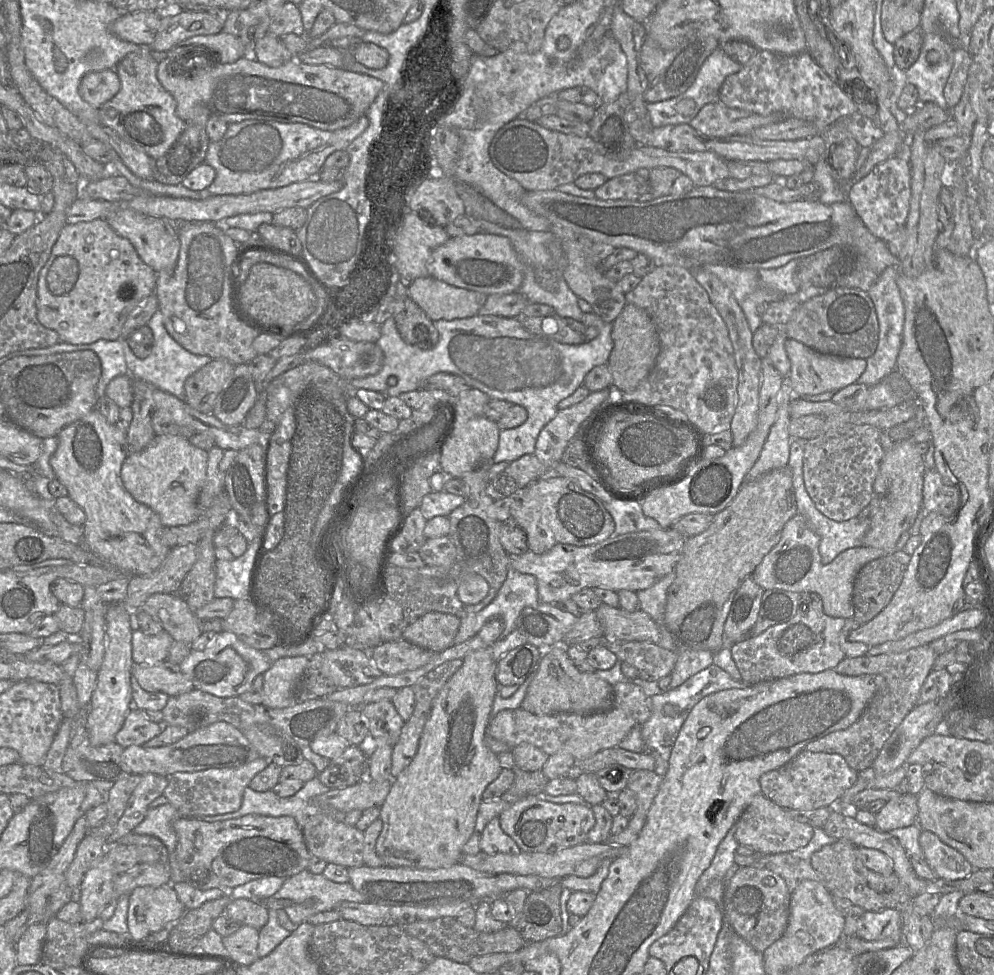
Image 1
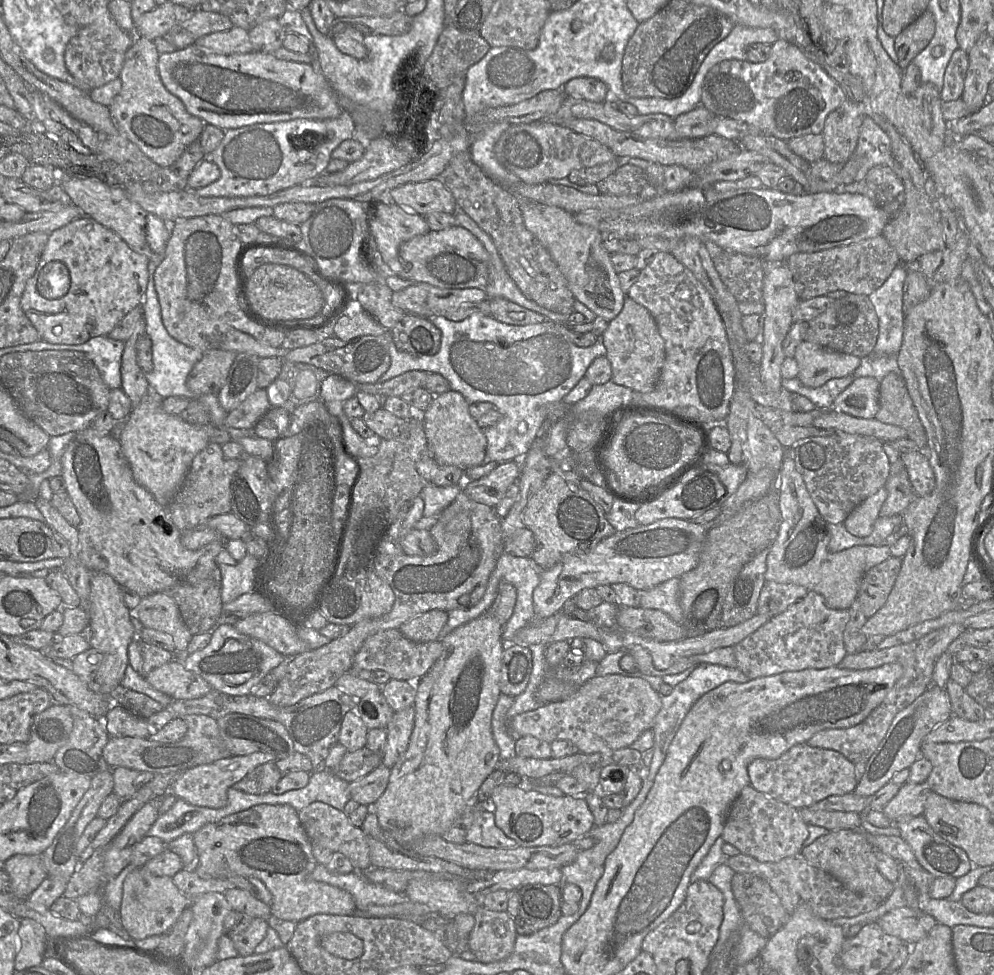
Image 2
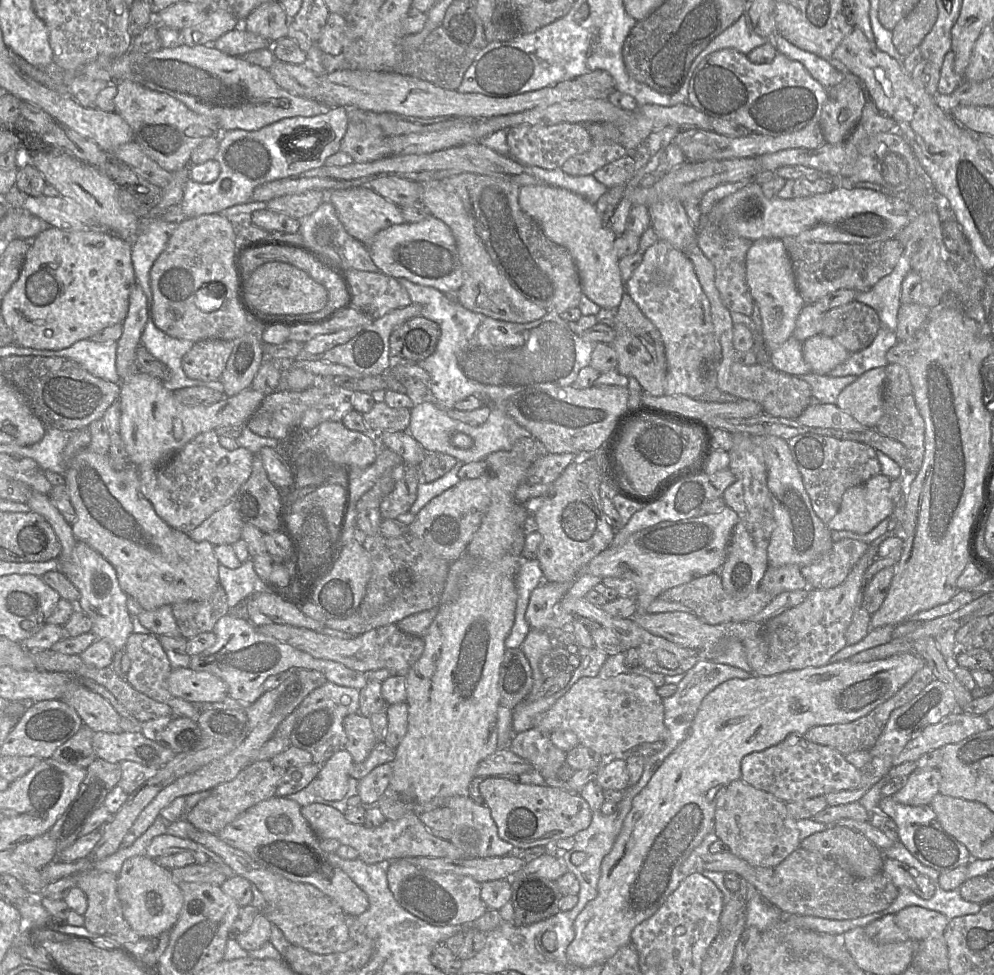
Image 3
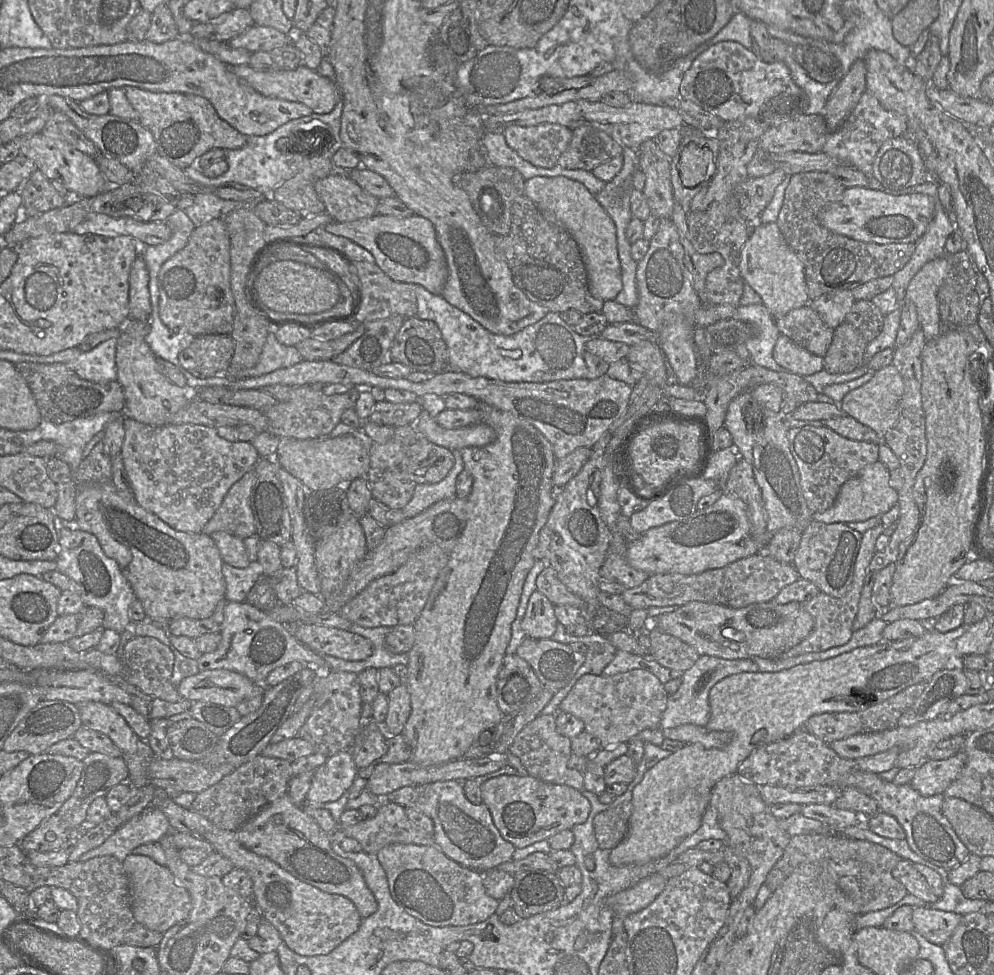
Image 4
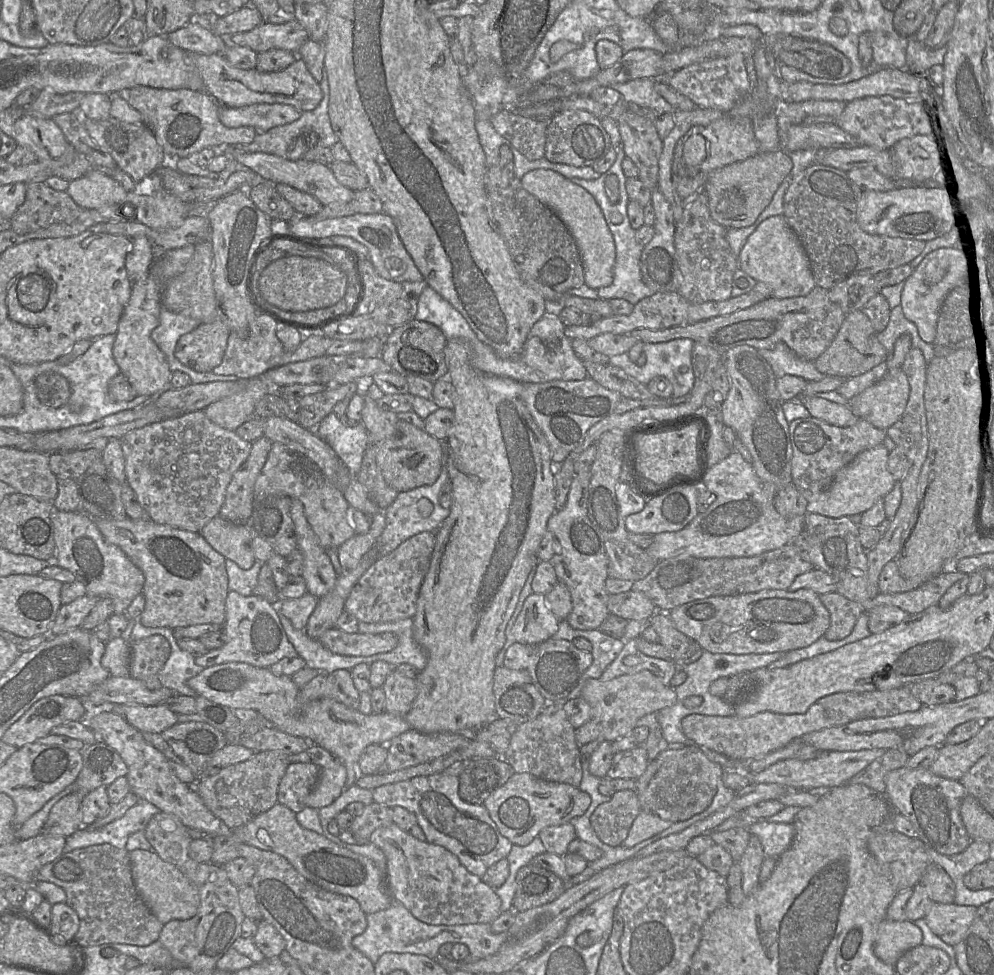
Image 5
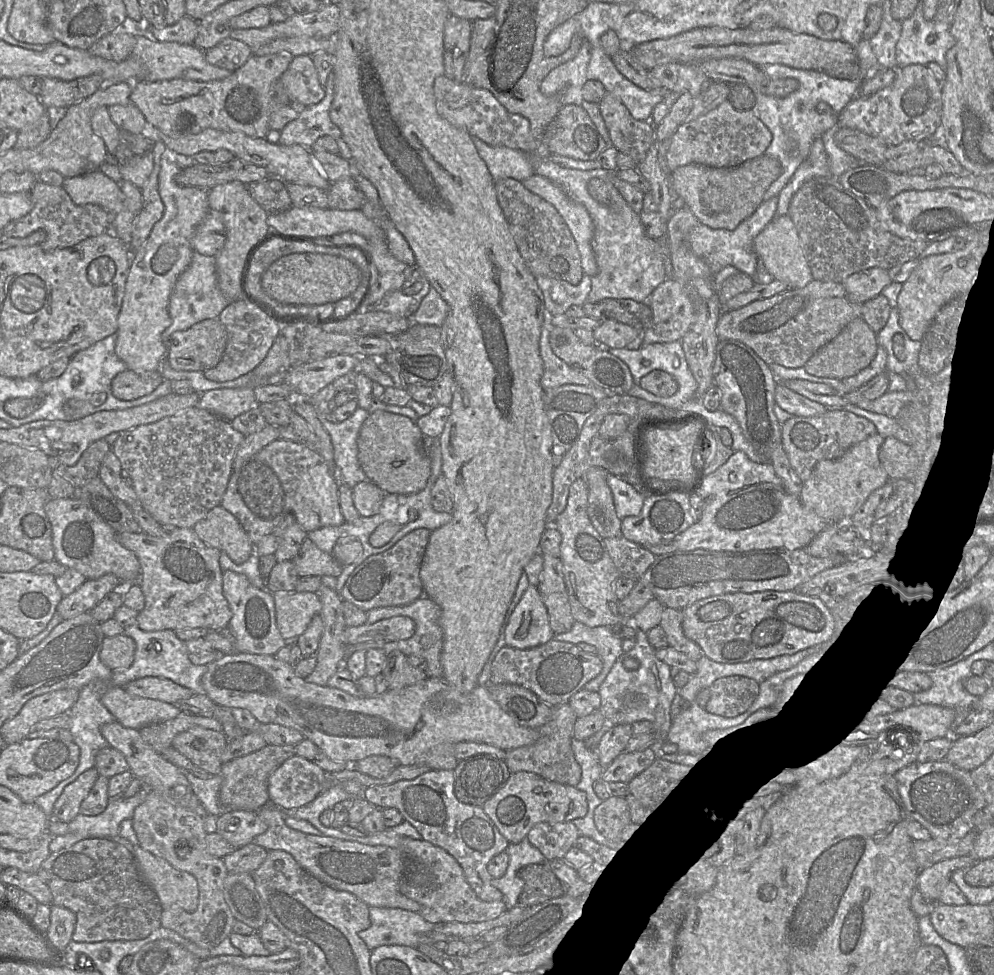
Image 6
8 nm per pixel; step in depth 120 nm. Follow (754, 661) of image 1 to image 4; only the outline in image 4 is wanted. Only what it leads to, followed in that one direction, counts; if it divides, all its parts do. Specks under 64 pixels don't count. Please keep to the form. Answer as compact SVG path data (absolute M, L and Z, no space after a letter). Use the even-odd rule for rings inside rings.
M883 524L868 529L862 534L860 548L856 557L853 580L847 593L841 598L835 598L820 592L811 600L803 602L803 608L812 616L814 626L806 638L795 645L787 652L782 654L781 658L787 659L806 653L821 652L827 649L846 644L852 636L853 621L858 612L861 591L869 563L875 554L875 542L880 534L883 533Z

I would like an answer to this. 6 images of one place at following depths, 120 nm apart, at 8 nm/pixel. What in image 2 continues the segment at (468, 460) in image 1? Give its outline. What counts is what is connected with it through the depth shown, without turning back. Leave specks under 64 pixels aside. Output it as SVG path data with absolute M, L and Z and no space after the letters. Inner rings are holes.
M449 390L434 395L428 409L423 414L416 415L423 421L429 452L439 465L451 465L465 470L482 464L487 439L468 408L469 403L461 393Z

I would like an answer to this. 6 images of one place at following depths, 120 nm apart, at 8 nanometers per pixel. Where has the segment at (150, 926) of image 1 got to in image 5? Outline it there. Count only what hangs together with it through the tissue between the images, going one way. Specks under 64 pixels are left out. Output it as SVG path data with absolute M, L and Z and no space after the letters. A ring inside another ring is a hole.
M141 849L130 852L130 863L132 877L139 896L163 925L171 920L187 920L195 916L200 906L199 892L177 867L161 859L156 852Z

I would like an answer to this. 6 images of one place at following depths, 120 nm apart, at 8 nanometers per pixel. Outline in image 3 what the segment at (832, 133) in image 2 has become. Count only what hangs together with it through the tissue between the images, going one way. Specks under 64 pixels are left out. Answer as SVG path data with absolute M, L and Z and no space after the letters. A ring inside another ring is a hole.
M844 76L832 87L820 116L825 141L830 144L843 142L860 121L867 101L863 85L853 76Z

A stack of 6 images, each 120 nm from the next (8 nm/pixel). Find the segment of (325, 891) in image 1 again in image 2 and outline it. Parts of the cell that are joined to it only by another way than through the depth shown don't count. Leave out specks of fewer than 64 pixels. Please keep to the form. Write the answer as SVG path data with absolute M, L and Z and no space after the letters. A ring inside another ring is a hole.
M317 864L311 877L315 881L327 883L349 892L355 900L357 912L363 911L371 905L394 905L410 901L405 894L398 894L369 882L364 877L363 871L333 874L328 871L326 866Z

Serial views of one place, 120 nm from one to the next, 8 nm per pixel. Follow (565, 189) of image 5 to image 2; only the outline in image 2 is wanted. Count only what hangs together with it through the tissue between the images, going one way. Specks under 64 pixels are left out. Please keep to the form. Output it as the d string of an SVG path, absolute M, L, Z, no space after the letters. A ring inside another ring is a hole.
M520 199L522 218L526 228L547 249L567 280L574 298L586 305L597 316L613 320L622 310L626 293L620 287L611 254L602 245L601 232L578 223L573 214L553 205Z

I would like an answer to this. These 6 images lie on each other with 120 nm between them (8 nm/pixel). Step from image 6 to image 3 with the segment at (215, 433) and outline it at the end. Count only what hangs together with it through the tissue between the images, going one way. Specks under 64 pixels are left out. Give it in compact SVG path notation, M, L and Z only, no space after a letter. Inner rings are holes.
M207 431L185 444L165 464L152 470L138 470L141 492L164 522L188 535L215 511L233 499L241 485L251 475L253 458L254 454L243 447L232 451L223 448L219 444L216 431Z

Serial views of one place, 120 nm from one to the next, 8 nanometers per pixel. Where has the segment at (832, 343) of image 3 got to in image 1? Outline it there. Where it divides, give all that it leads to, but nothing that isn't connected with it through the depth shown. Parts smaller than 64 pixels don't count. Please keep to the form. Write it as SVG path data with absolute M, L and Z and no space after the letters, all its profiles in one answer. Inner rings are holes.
M792 338L786 339L785 350L791 362L789 378L793 393L796 395L816 395L840 390L856 383L866 369L865 359L823 354Z

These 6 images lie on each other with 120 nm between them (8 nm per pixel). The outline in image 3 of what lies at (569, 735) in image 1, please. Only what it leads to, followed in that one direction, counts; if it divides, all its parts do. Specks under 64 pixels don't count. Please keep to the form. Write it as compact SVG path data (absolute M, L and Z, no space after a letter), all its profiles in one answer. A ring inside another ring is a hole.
M619 674L606 679L599 676L581 677L554 705L534 718L533 727L550 733L556 730L570 731L576 735L579 744L604 758L612 758L614 755L643 743L659 740L665 743L666 727L663 723L664 706L662 700L657 693L655 684L642 675Z

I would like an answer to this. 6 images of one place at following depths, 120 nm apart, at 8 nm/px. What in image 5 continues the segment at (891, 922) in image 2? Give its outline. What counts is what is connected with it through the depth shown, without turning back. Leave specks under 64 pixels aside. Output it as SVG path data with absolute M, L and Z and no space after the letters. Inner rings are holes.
M933 903L924 919L942 941L955 946L968 931L976 911L976 906Z

